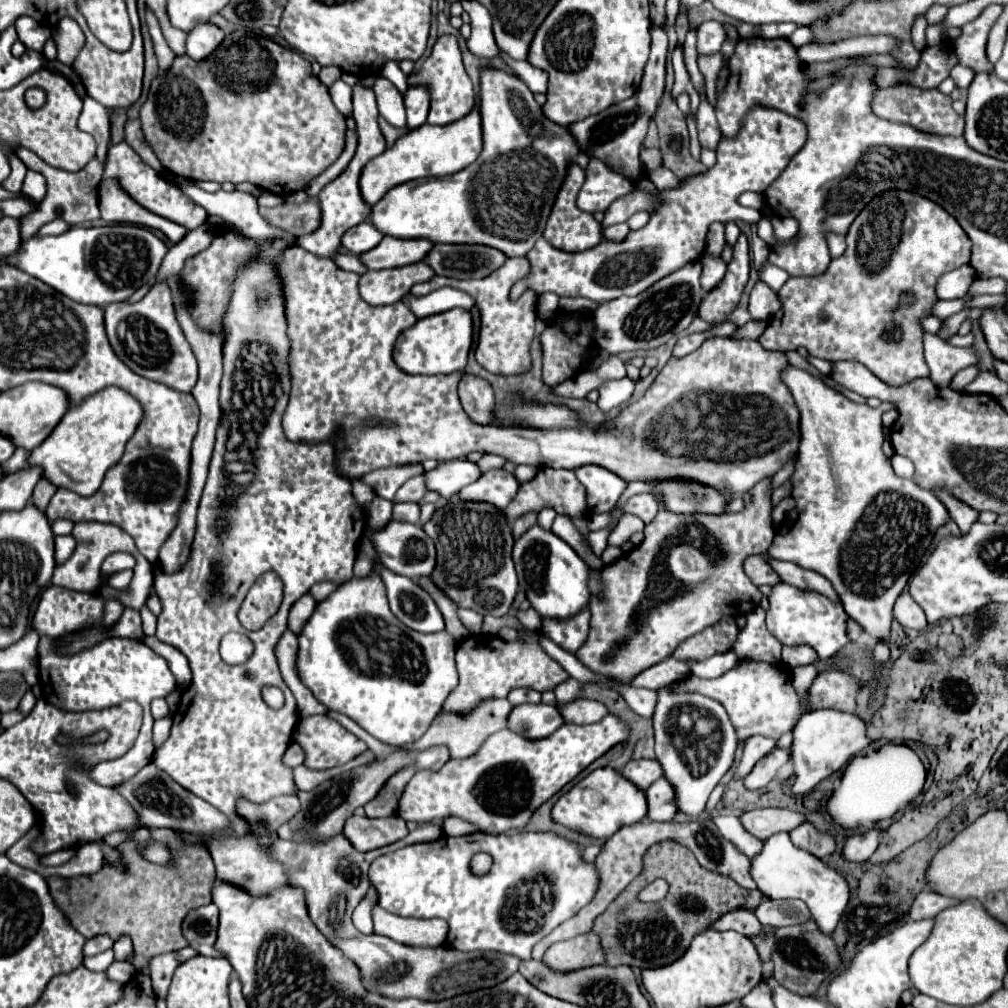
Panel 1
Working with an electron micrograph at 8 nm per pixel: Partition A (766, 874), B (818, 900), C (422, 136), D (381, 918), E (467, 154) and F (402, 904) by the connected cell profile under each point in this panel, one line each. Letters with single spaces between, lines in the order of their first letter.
A B
C E
D
F

